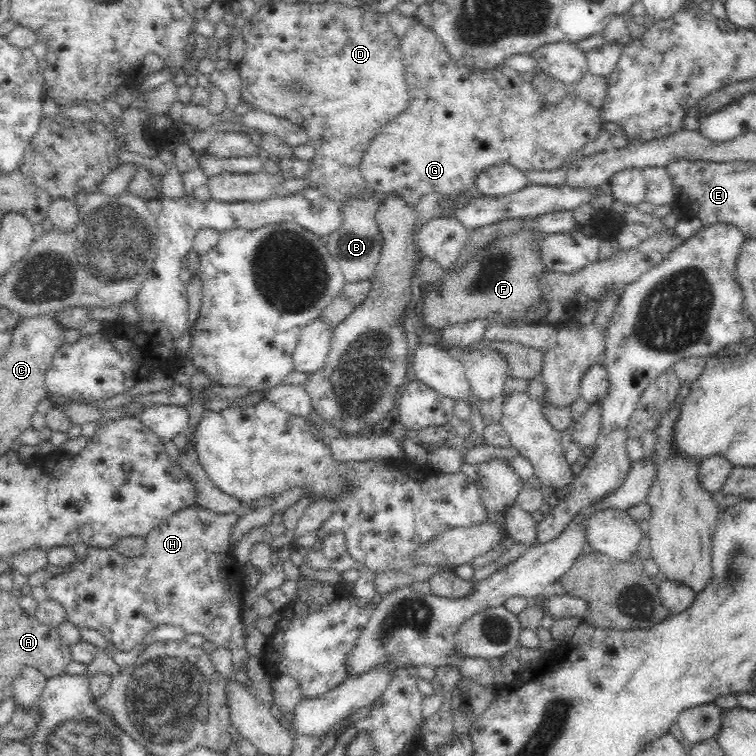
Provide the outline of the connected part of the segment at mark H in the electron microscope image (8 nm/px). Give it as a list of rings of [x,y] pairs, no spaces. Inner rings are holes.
[[[200,506],[184,508],[164,520],[145,537],[145,551],[142,556],[129,559],[114,548],[89,548],[84,561],[74,562],[66,568],[66,574],[52,576],[44,586],[50,598],[64,606],[66,620],[78,629],[98,630],[109,642],[112,650],[130,652],[154,628],[173,624],[182,627],[186,634],[202,634],[216,647],[223,646],[232,651],[235,670],[244,669],[250,654],[244,648],[240,619],[244,616],[243,598],[246,593],[241,565],[233,556],[230,542],[232,526],[239,516],[236,513],[220,514]]]

